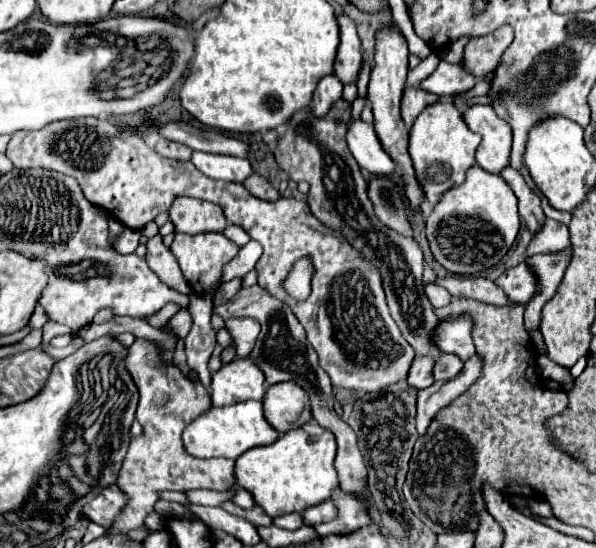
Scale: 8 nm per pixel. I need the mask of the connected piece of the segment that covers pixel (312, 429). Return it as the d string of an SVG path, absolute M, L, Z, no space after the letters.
M306 423L282 435L276 443L268 447L256 447L236 459L236 483L238 487L252 493L254 501L270 515L280 517L294 511L304 511L310 505L292 503L312 503L318 505L326 501L334 489L338 489L338 473L334 469L336 439L332 431L320 427L318 423Z

